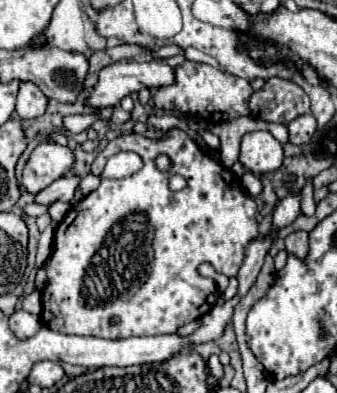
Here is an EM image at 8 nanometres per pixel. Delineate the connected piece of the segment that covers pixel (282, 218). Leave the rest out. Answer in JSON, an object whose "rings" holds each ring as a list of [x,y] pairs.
{"rings":[[[289,194],[287,198],[279,200],[275,214],[273,214],[273,232],[281,226],[291,224],[301,212],[301,196],[299,194]]]}

